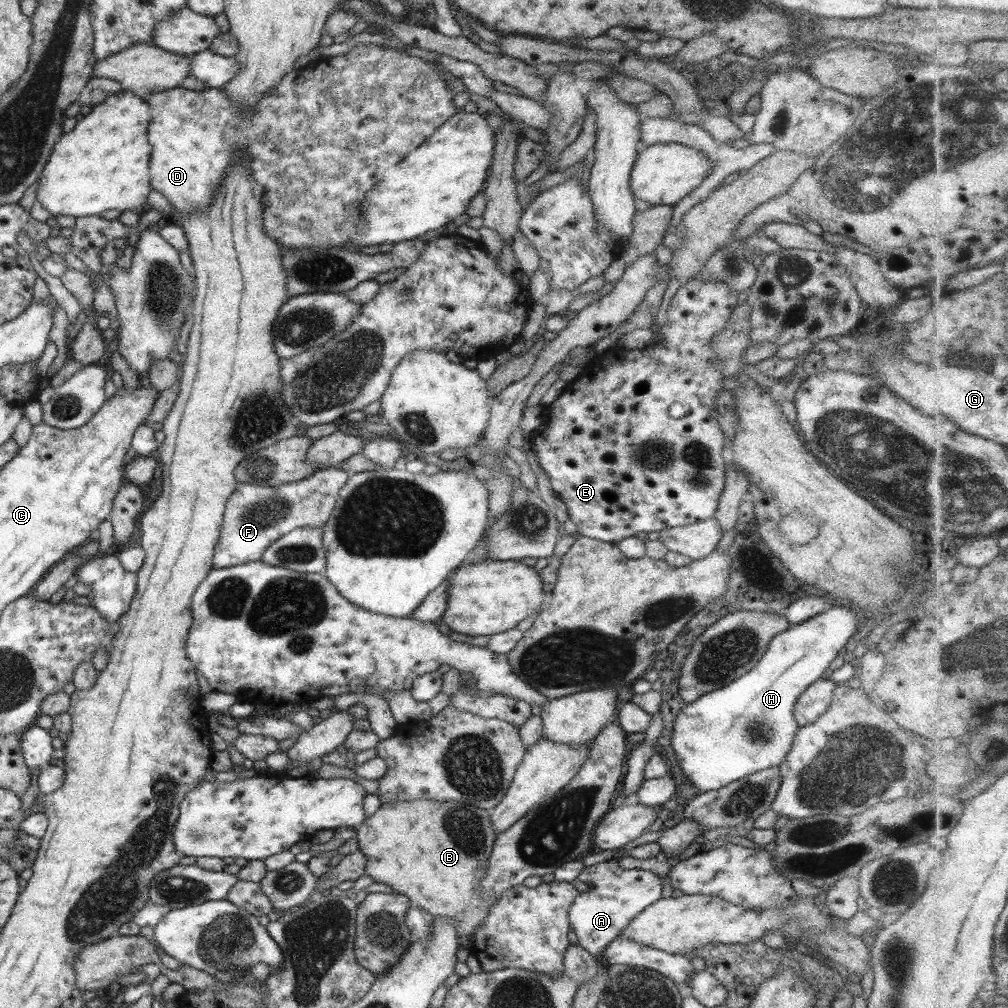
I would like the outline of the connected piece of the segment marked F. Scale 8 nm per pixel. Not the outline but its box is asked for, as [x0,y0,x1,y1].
[213,466,349,568]

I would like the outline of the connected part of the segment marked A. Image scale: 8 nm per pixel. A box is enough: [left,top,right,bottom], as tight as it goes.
[569,860,662,959]

